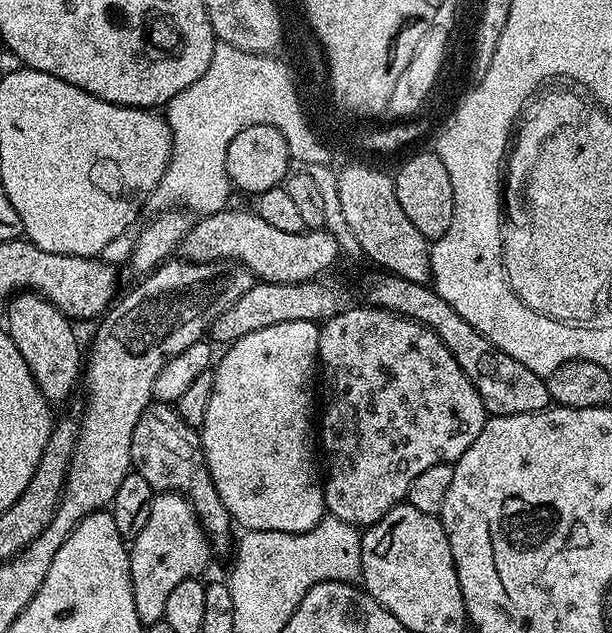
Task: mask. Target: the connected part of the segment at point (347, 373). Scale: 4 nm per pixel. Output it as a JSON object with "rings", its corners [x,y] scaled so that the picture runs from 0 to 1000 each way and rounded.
{"rings":[[[577,482],[569,490],[529,506],[523,517],[523,564],[520,569],[521,578],[525,581],[529,578],[529,651],[523,656],[523,668],[520,662],[520,681],[523,675],[523,694],[529,698],[529,719],[536,724],[536,750],[533,744],[526,757],[529,799],[541,818],[574,826],[583,836],[608,833],[624,817],[631,817],[631,810],[637,810],[637,804],[662,793],[670,766],[675,763],[676,754],[683,754],[683,747],[703,741],[703,735],[743,731],[748,722],[755,722],[755,716],[761,716],[761,709],[768,709],[768,703],[775,703],[775,690],[781,690],[781,684],[788,684],[794,667],[791,635],[781,615],[775,615],[775,608],[768,608],[768,596],[761,596],[761,589],[755,589],[755,577],[748,577],[748,570],[742,570],[742,558],[735,558],[732,547],[716,532],[716,526],[709,526],[680,504],[645,498],[641,491],[629,491],[626,485],[593,483]]]}

